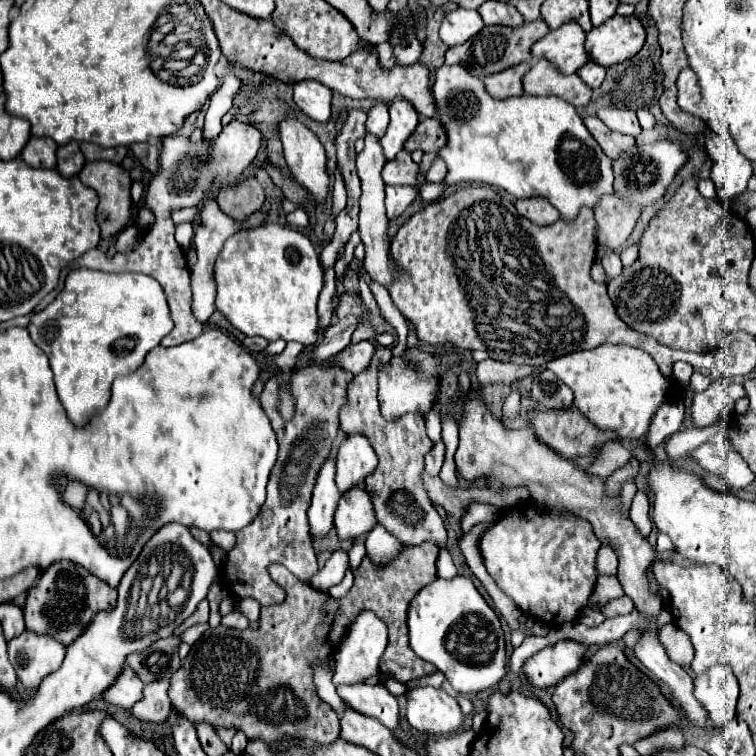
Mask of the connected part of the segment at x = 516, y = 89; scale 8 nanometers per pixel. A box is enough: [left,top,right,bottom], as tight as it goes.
[485,63,531,99]

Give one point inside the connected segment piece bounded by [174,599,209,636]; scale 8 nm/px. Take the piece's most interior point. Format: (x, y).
(201, 615)

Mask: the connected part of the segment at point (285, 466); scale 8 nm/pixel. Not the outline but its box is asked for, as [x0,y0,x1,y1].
[221,367,351,605]

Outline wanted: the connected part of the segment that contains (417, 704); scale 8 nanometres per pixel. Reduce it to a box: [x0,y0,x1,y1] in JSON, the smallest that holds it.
[405,687,463,735]

